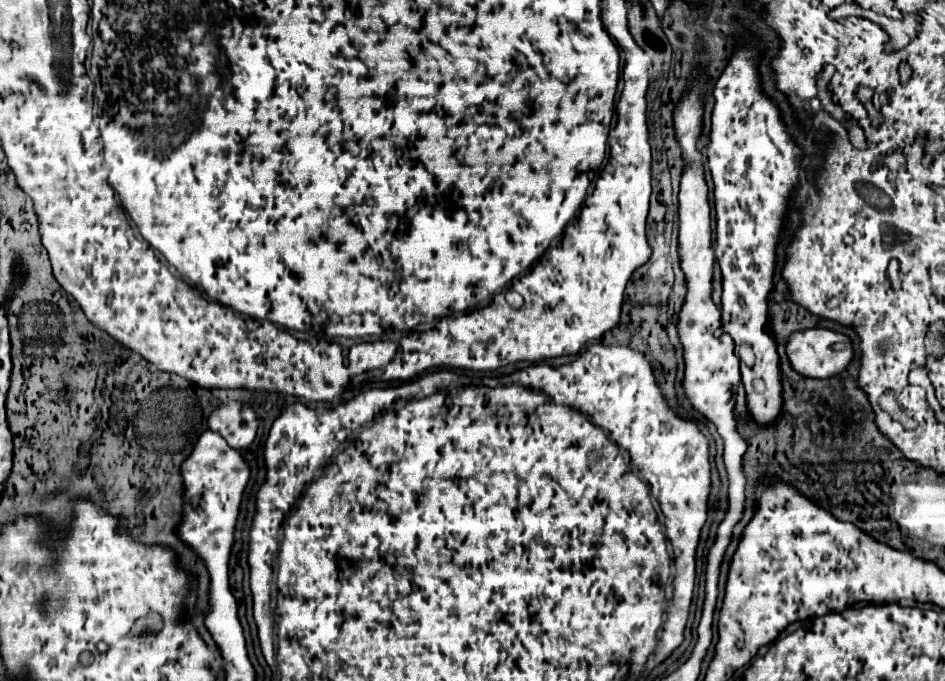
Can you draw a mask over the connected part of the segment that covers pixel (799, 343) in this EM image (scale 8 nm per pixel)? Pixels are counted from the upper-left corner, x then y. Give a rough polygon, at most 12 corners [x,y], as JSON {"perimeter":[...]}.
{"perimeter":[[825,328],[793,332],[791,368],[833,376],[853,358],[847,336]]}

